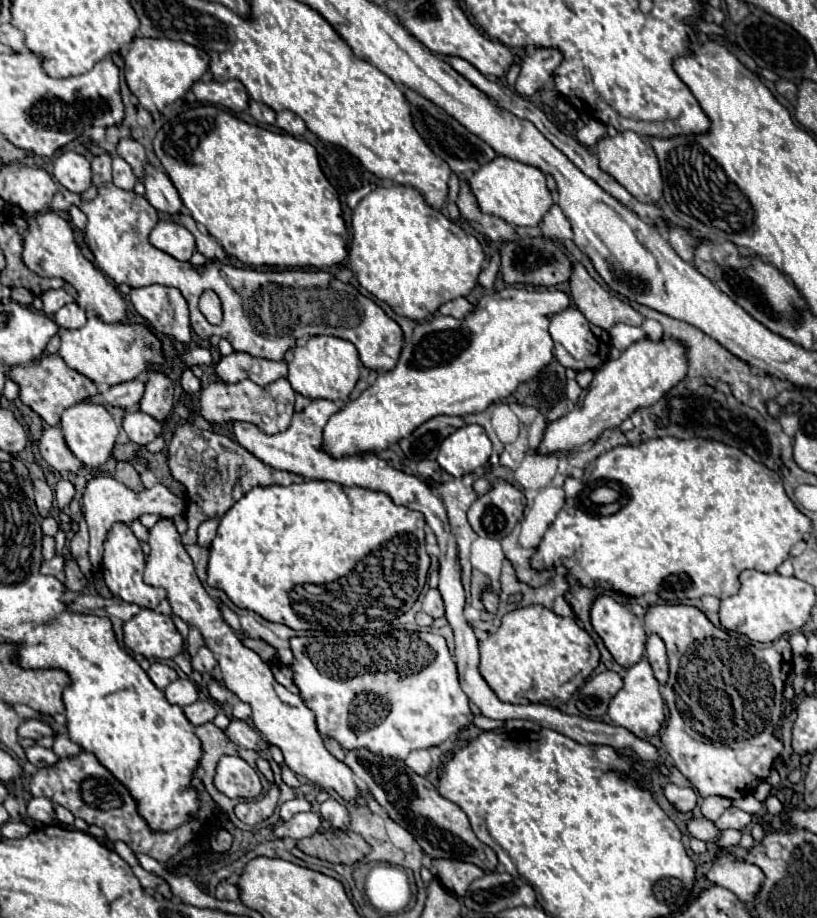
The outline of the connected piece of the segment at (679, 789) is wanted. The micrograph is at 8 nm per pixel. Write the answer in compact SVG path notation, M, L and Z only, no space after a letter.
M666 784L664 794L670 800L670 804L674 804L676 810L680 810L680 812L694 810L696 798L698 798L692 788L684 788L684 786L676 786L676 784Z

